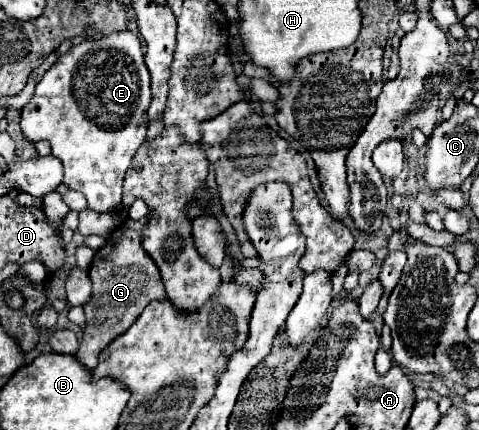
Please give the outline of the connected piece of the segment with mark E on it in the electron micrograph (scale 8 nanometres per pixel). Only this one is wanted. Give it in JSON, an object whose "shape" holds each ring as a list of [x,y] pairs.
{"shape":[[[123,32],[123,34],[111,34],[111,38],[101,38],[101,40],[93,40],[93,42],[81,42],[77,46],[73,46],[69,52],[65,52],[63,56],[57,58],[57,62],[45,72],[45,76],[39,80],[39,84],[35,86],[35,94],[31,98],[31,102],[21,110],[21,130],[25,134],[25,138],[29,142],[37,142],[37,140],[47,140],[53,148],[53,156],[57,156],[63,162],[63,170],[65,170],[65,178],[63,182],[71,188],[71,190],[79,190],[85,194],[89,208],[95,212],[111,212],[117,206],[121,206],[121,182],[125,176],[125,170],[131,164],[131,158],[135,156],[137,148],[143,144],[145,140],[145,132],[147,132],[147,106],[151,102],[151,90],[149,90],[149,74],[147,74],[147,66],[143,66],[143,50],[141,50],[141,42],[133,32]]]}

